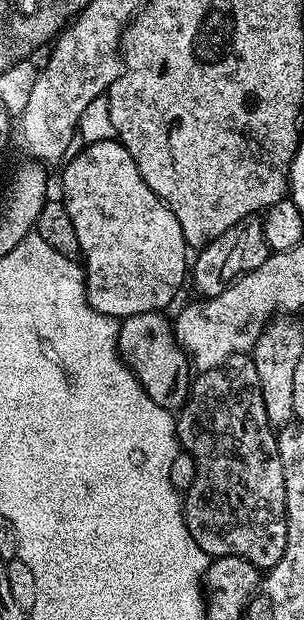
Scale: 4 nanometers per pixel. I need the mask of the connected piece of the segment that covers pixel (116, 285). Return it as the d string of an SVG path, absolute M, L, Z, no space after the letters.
M112 138L95 141L86 143L82 148L78 156L70 155L67 163L60 169L60 195L81 247L80 259L85 272L86 296L91 306L99 314L114 318L168 309L167 306L176 298L181 283L184 280L186 283L187 280L187 245L175 214L171 214L171 210L156 196L151 186L143 182L143 174L139 174L135 158L131 158L120 140Z

